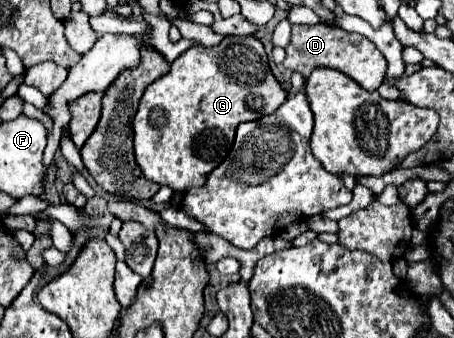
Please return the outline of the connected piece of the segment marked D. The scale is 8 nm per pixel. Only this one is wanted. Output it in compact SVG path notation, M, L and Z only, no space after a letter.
M326 23L318 25L292 25L292 41L286 47L286 59L282 65L290 71L300 73L304 79L318 67L330 67L352 77L366 91L376 91L386 75L386 59L374 47L372 41L358 33L348 33L338 27L330 27Z

